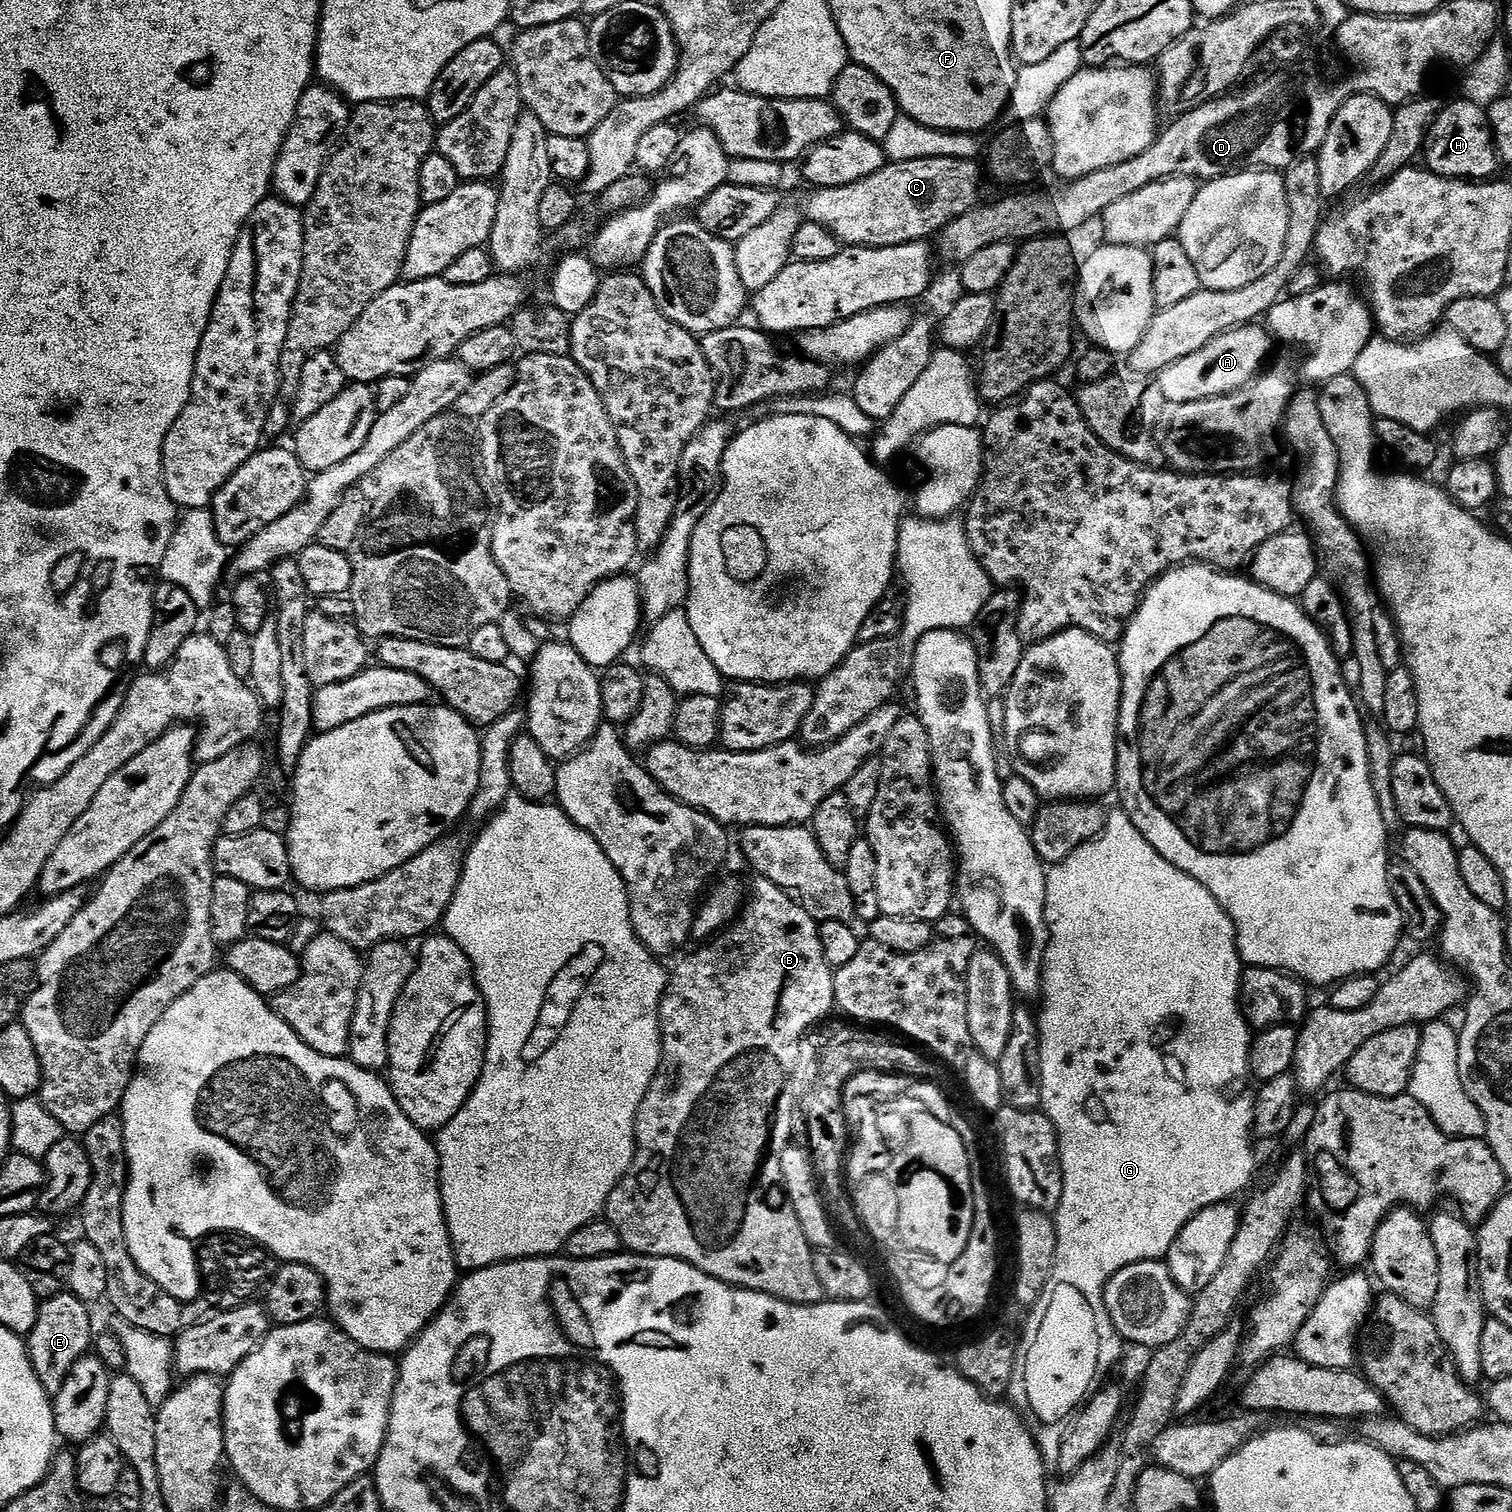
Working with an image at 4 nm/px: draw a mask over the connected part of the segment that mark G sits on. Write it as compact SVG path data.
M1123 810L1115 811L1109 811L1107 813L1104 830L1095 840L1090 841L1089 844L1078 846L1078 850L1074 850L1074 854L1070 854L1062 862L1053 864L1047 869L1048 881L1046 882L1046 910L1044 911L1044 917L1048 920L1048 949L1044 955L1044 987L1042 989L1044 1013L1041 1011L1038 1016L1040 1026L1040 1081L1042 1082L1042 1098L1040 1102L1044 1115L1051 1118L1052 1125L1056 1128L1056 1137L1060 1143L1062 1178L1064 1179L1062 1202L1056 1207L1054 1213L1056 1235L1060 1238L1058 1250L1056 1251L1056 1265L1048 1283L1048 1290L1044 1294L1042 1307L1045 1310L1054 1310L1052 1314L1060 1314L1060 1310L1072 1312L1066 1306L1084 1306L1084 1308L1074 1308L1074 1316L1076 1314L1092 1314L1094 1316L1096 1344L1100 1344L1100 1362L1098 1362L1098 1370L1096 1370L1096 1376L1098 1378L1094 1378L1094 1383L1097 1385L1109 1379L1109 1371L1120 1360L1120 1347L1122 1347L1120 1335L1117 1334L1116 1328L1112 1324L1112 1319L1106 1310L1106 1302L1104 1301L1104 1290L1107 1288L1110 1278L1114 1278L1114 1274L1118 1274L1118 1270L1125 1268L1129 1262L1135 1262L1137 1260L1160 1260L1161 1258L1167 1257L1174 1238L1178 1238L1178 1234L1184 1229L1186 1222L1194 1219L1203 1208L1235 1201L1237 1199L1235 1196L1239 1192L1246 1191L1245 1193L1247 1193L1249 1191L1248 1183L1251 1182L1252 1175L1256 1172L1256 1156L1252 1153L1256 1101L1251 1091L1249 1093L1244 1092L1244 1080L1240 1077L1244 1075L1247 1077L1252 1070L1250 1066L1250 1054L1252 1053L1252 1037L1254 1032L1253 1029L1248 1027L1244 1012L1240 1009L1242 961L1240 951L1236 945L1236 927L1232 924L1231 918L1224 912L1223 906L1212 897L1210 890L1206 890L1206 886L1202 886L1197 880L1190 878L1185 872L1174 867L1173 864L1166 862L1166 858L1162 858L1162 854L1158 854L1158 850L1154 850L1154 846L1150 846L1150 842L1146 842L1146 838L1142 838L1138 826L1134 826L1131 818Z

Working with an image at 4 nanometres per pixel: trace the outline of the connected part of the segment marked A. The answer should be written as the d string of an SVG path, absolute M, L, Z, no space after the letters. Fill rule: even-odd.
M1256 322L1223 333L1194 354L1166 366L1158 375L1159 395L1163 399L1165 396L1172 406L1179 406L1236 392L1260 375L1272 344L1274 340L1267 327Z

